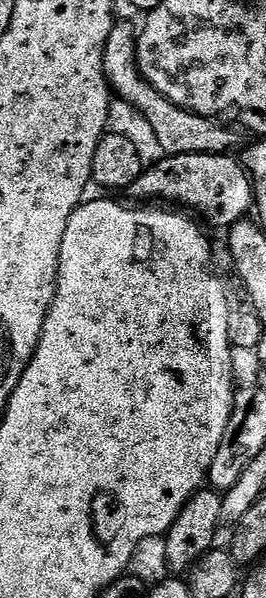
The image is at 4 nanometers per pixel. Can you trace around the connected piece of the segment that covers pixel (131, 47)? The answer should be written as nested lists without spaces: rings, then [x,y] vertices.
[[[123,21],[116,22],[110,31],[109,41],[106,42],[103,54],[103,72],[107,84],[112,92],[129,105],[135,107],[145,117],[149,127],[158,143],[168,155],[188,155],[189,153],[228,154],[234,150],[241,139],[237,132],[231,131],[218,123],[210,116],[193,114],[183,107],[173,105],[166,97],[157,93],[143,78],[139,71],[136,57],[137,29]]]

